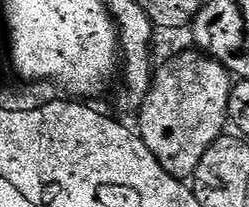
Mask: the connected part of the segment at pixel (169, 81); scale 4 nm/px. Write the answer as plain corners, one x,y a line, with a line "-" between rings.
198,51
183,52
165,63
157,72
153,84
148,87
145,103
139,108
138,133
150,152
165,171
178,180
190,179
197,162
204,157
205,150
219,139
228,123
229,100
233,82
227,69
216,60

